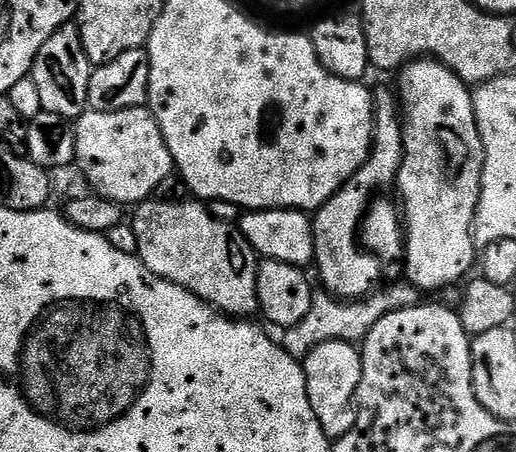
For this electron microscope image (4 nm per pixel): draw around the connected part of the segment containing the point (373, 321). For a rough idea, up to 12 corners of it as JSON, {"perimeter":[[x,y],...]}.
{"perimeter":[[406,282],[362,299],[316,291],[305,318],[282,333],[302,362],[325,342],[358,345],[385,314],[411,308]]}

